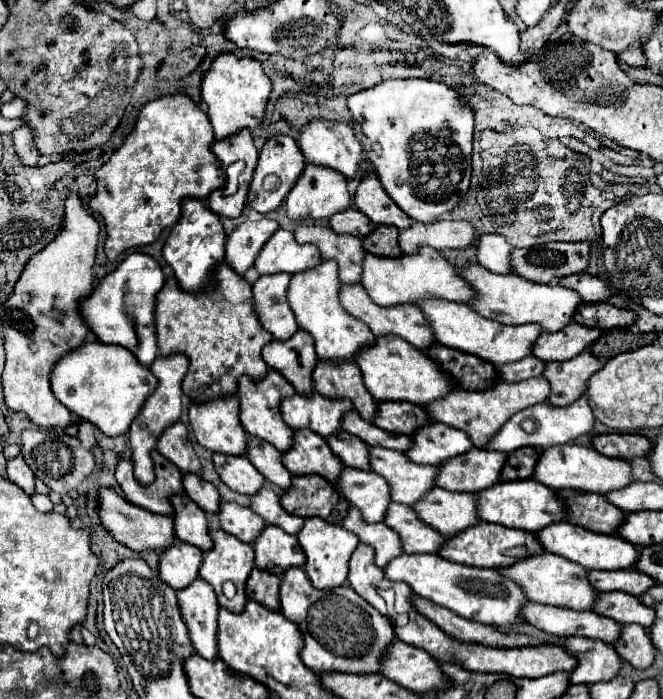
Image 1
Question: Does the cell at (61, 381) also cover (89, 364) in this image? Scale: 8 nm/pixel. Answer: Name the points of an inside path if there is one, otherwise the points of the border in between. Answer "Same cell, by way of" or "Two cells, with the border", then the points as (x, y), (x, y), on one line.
Same cell, by way of (74, 370)

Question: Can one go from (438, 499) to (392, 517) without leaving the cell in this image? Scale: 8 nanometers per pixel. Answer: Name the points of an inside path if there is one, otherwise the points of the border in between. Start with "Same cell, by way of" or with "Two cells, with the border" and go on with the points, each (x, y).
Two cells, with the border (412, 506), (422, 521), (425, 521), (432, 529), (436, 529), (439, 534), (447, 538)

